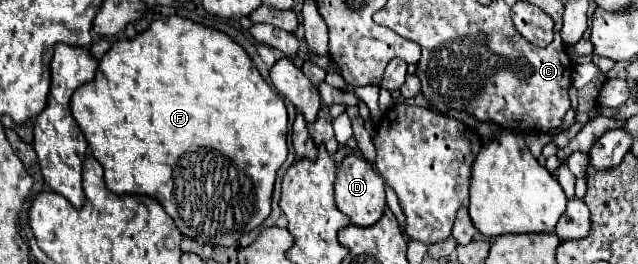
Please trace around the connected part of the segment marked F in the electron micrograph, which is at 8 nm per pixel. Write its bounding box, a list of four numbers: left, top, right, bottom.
[71,16,287,246]

